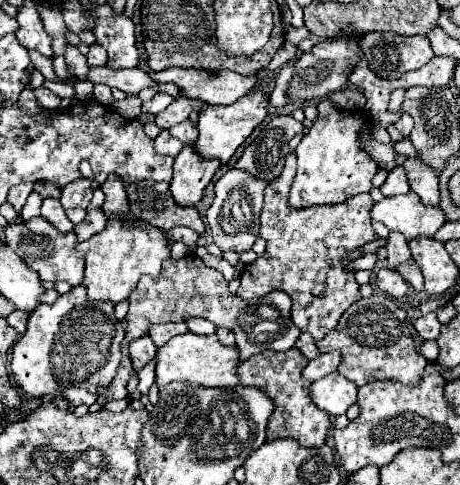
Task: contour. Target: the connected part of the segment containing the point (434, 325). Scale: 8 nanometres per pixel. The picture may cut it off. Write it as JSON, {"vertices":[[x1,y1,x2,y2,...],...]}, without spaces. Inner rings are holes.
{"vertices":[[431,312,431,314,419,316,419,318,415,320,415,330,417,330,417,334,419,334,423,340,435,340,435,338,439,336,441,322,437,320,437,314]]}

